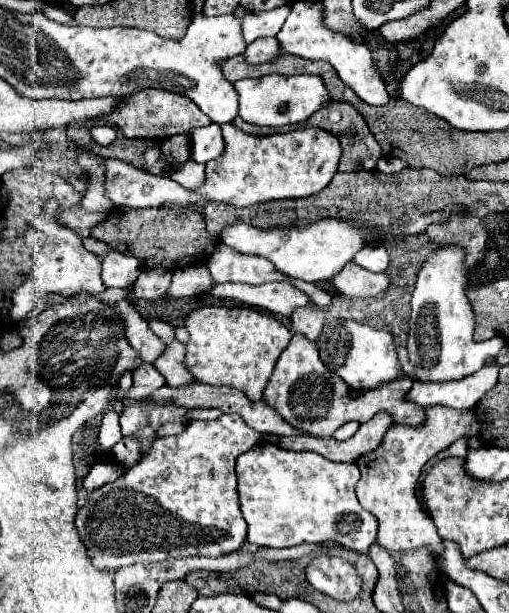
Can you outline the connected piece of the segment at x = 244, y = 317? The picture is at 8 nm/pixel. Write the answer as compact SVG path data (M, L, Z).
M199 307L187 313L185 329L189 331L185 367L193 375L193 379L215 387L227 385L239 389L251 401L259 401L263 397L263 389L273 373L273 367L293 337L293 333L285 325L281 325L273 315L255 311L251 307Z

